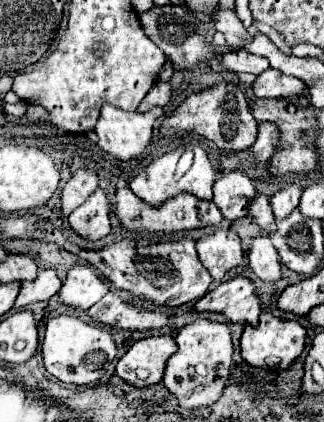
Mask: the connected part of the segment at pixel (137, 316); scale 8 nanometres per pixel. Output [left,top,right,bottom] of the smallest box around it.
[87,294,169,330]

